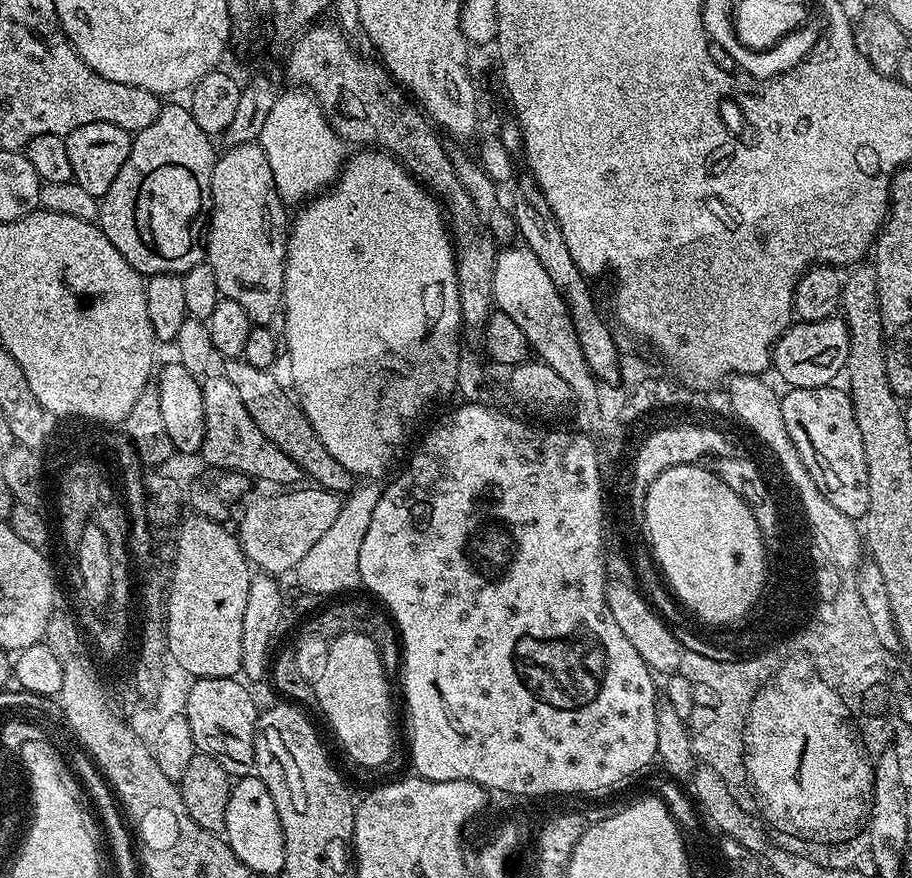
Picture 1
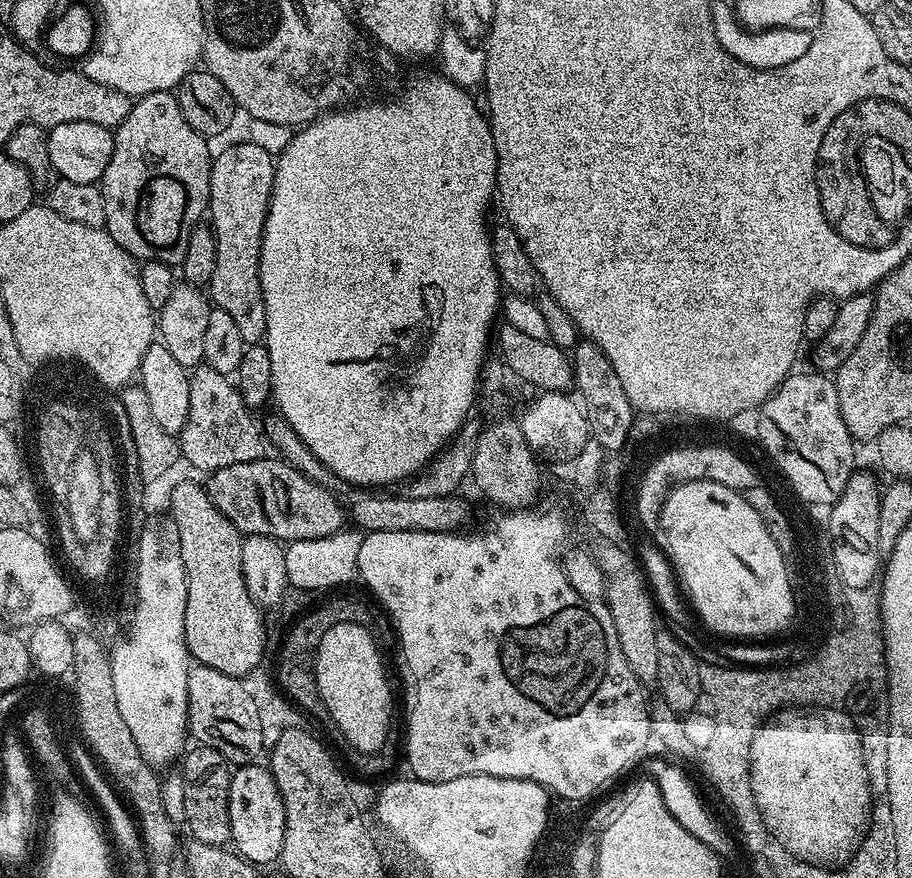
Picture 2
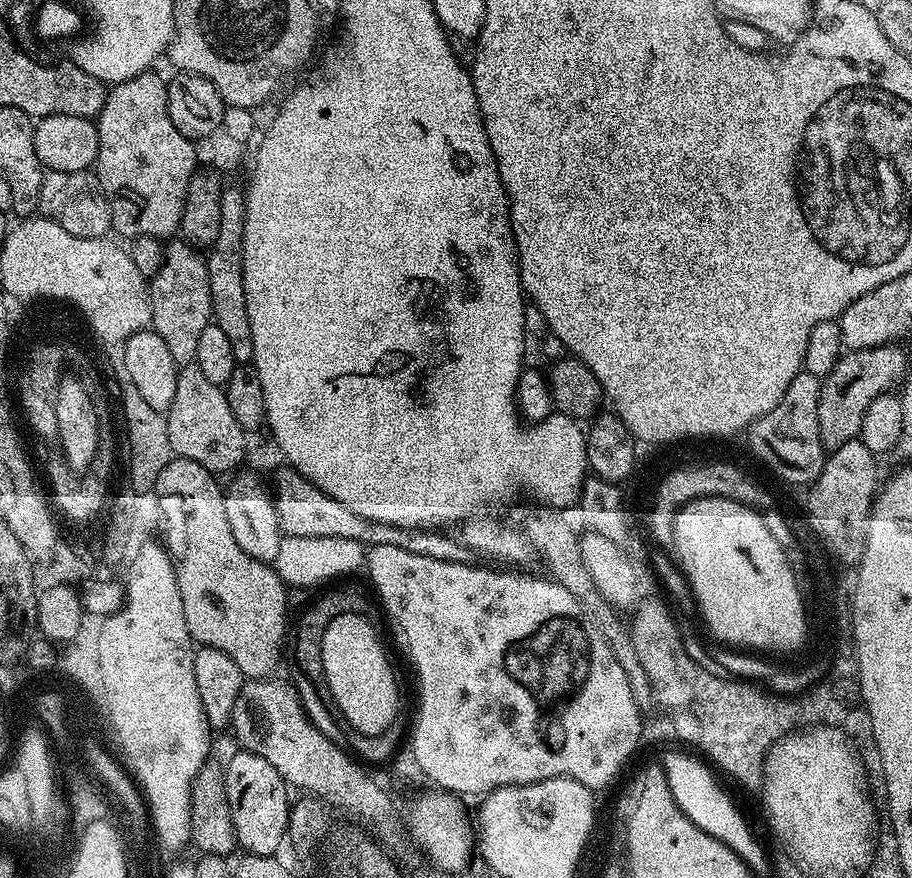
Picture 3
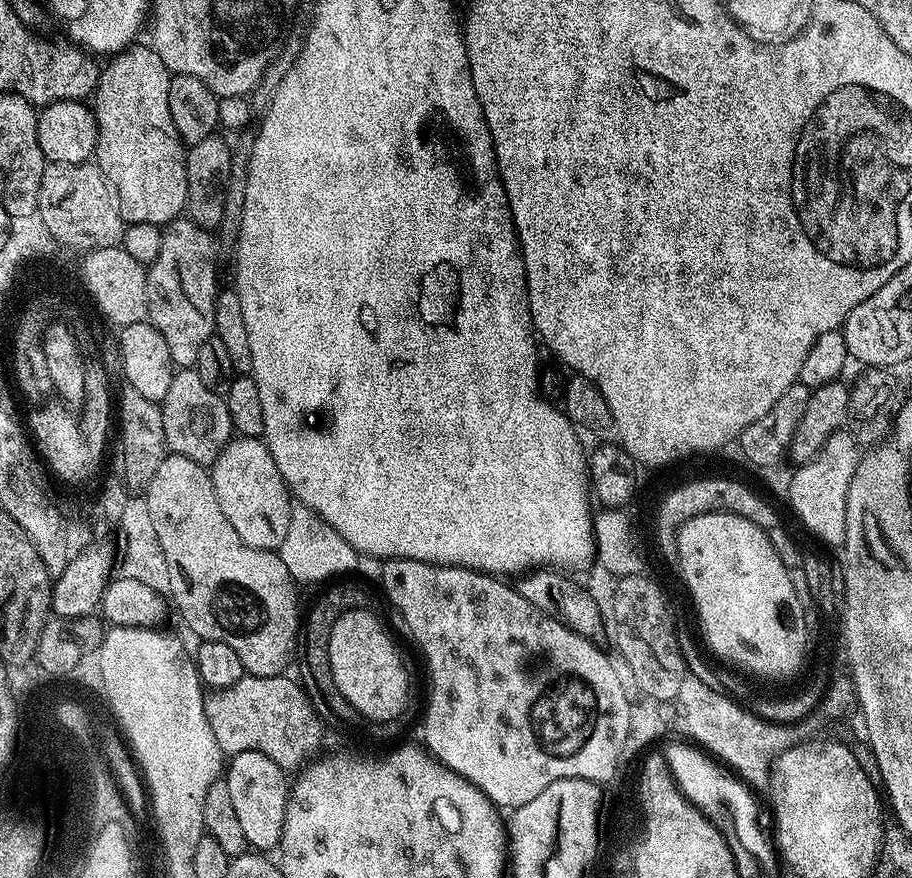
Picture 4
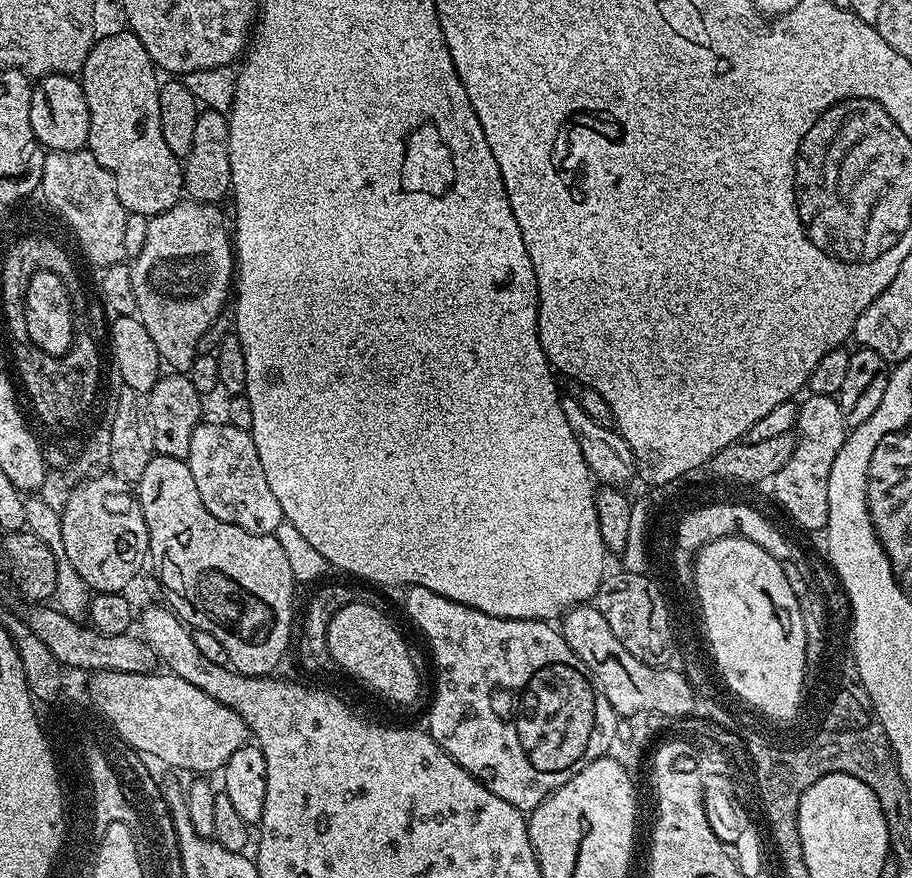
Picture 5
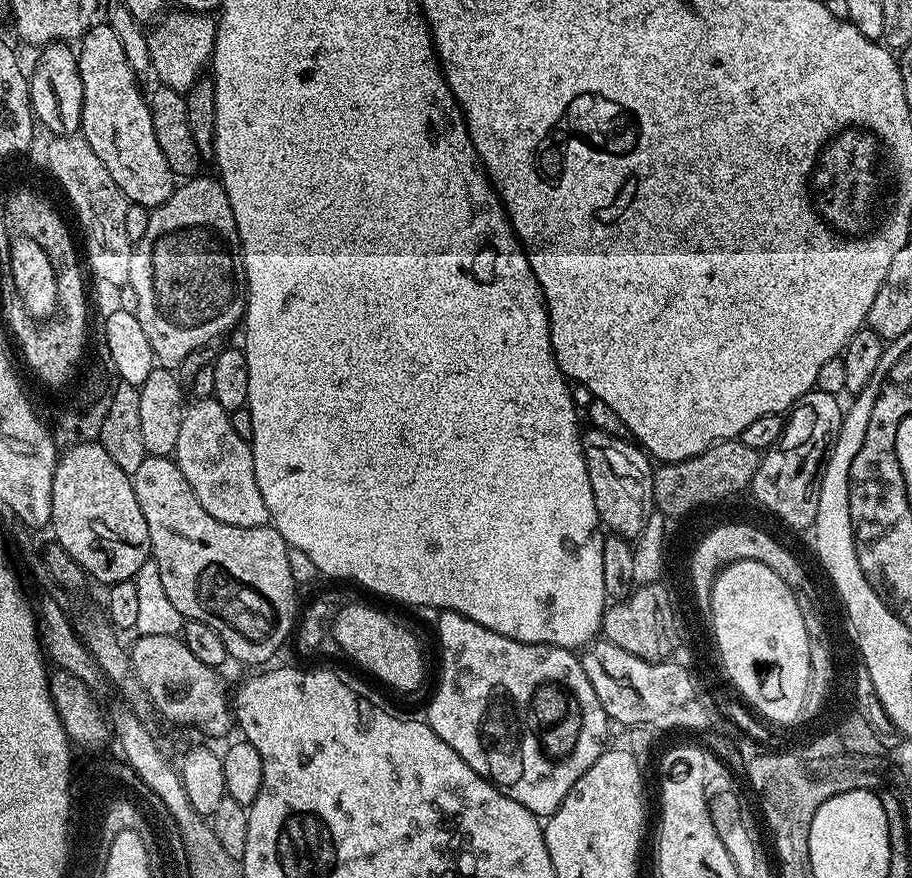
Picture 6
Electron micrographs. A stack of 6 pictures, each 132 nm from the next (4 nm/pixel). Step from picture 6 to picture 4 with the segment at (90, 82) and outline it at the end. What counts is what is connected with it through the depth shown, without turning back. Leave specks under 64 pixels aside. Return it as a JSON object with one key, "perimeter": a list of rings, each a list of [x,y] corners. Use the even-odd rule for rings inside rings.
{"perimeter":[[[132,42],[127,47],[120,49],[111,57],[112,60],[100,72],[96,84],[94,80],[94,96],[96,92],[96,104],[94,103],[94,111],[96,114],[96,150],[94,153],[94,162],[102,170],[102,174],[108,179],[108,184],[112,187],[112,191],[116,193],[116,205],[120,208],[120,217],[124,219],[125,225],[137,224],[138,222],[150,222],[151,224],[165,225],[170,221],[177,219],[185,211],[187,202],[187,178],[186,166],[184,165],[186,145],[180,136],[174,130],[174,122],[170,118],[170,102],[168,95],[170,94],[170,82],[173,73],[168,71],[166,62],[162,62],[162,58],[158,58],[158,54],[147,43]]]}

